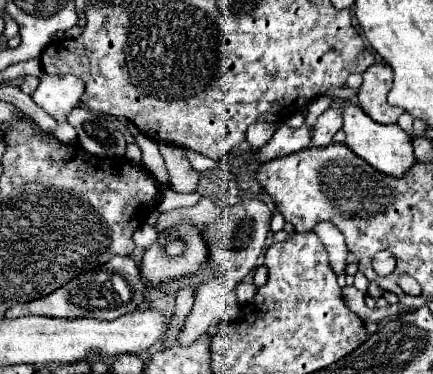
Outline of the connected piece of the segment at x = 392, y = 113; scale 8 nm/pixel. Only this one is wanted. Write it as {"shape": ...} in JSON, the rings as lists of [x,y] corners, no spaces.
{"shape":[[[374,64],[364,72],[364,82],[358,92],[360,108],[378,124],[396,124],[402,108],[390,106],[386,96],[392,86],[392,68],[388,64]]]}

